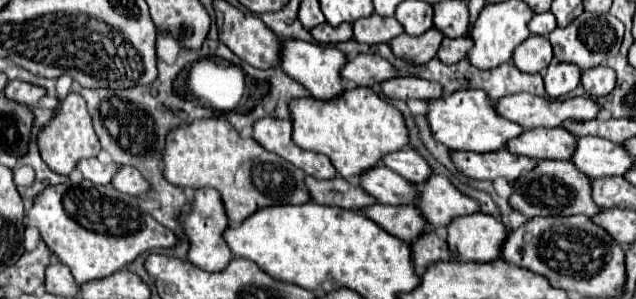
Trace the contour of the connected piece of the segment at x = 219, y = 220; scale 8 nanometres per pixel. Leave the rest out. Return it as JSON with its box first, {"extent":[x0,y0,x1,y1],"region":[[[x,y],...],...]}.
{"extent":[180,188,232,272],"region":[[[200,188],[194,194],[194,210],[190,212],[190,216],[180,218],[186,236],[190,238],[190,252],[188,252],[188,260],[192,264],[196,264],[198,268],[204,268],[206,272],[222,272],[228,262],[232,260],[232,250],[228,248],[226,240],[224,240],[224,230],[228,228],[228,216],[222,204],[220,194],[216,194],[214,188]]]}

